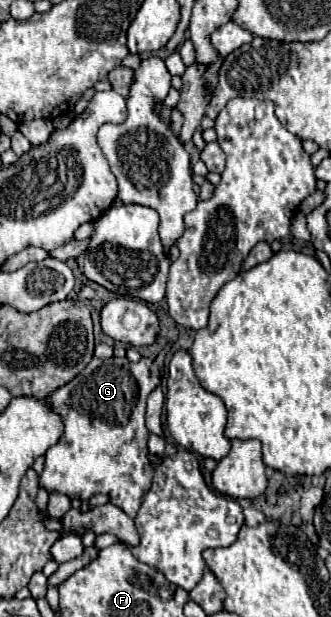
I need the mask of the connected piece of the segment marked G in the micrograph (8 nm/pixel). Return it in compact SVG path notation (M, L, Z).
M93 358L77 378L69 384L57 388L49 400L53 410L61 414L65 422L65 432L61 440L51 446L45 454L45 468L39 476L39 484L45 486L49 492L63 492L69 498L89 500L95 494L109 494L111 504L119 506L127 516L135 518L141 496L151 486L151 476L155 466L149 460L147 438L149 430L145 426L145 402L149 392L159 384L159 368L151 358L141 358L137 364L129 362L127 358Z

